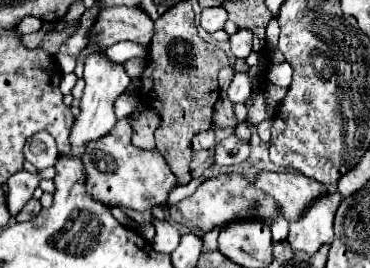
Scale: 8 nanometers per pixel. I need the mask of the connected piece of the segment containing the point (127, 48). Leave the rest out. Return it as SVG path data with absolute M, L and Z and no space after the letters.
M119 42L119 44L113 44L111 48L107 48L105 52L115 62L127 62L131 58L145 58L147 60L147 56L151 54L151 48L135 44L135 42Z

